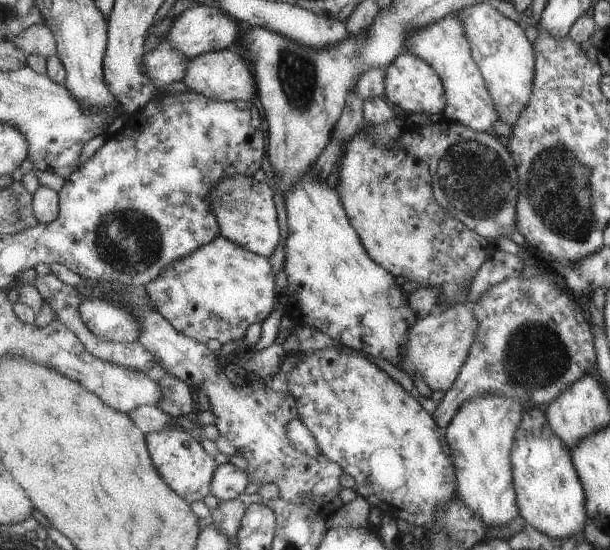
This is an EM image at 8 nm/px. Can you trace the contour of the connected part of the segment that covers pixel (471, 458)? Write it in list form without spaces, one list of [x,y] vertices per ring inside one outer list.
[[[477,395],[457,411],[446,432],[457,469],[457,496],[490,528],[499,528],[520,514],[512,448],[525,410],[524,405],[511,397]]]

